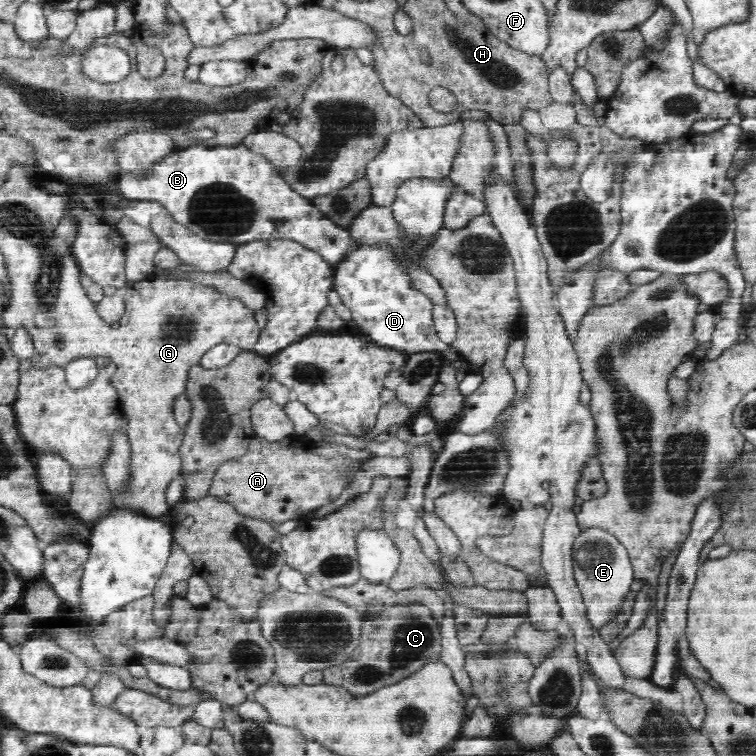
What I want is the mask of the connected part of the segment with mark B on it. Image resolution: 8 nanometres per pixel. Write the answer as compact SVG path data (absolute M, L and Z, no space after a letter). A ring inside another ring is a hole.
M243 142L175 150L156 172L140 177L124 173L118 186L123 199L161 203L176 222L212 242L226 241L239 246L252 240L286 238L304 244L334 267L362 245L368 245L354 239L350 228L325 217L310 199L303 198L283 180L272 160L254 153Z

